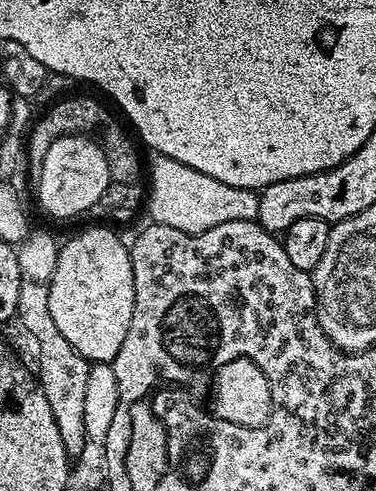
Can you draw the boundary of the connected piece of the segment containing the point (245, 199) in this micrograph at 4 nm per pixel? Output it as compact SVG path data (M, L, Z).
M152 154L150 158L151 188L148 186L145 191L145 211L151 214L150 222L196 235L205 233L205 229L225 225L225 221L254 220L258 216L259 195L255 191L225 185L225 181L217 181L189 165L181 165L181 161L173 161L173 157Z

